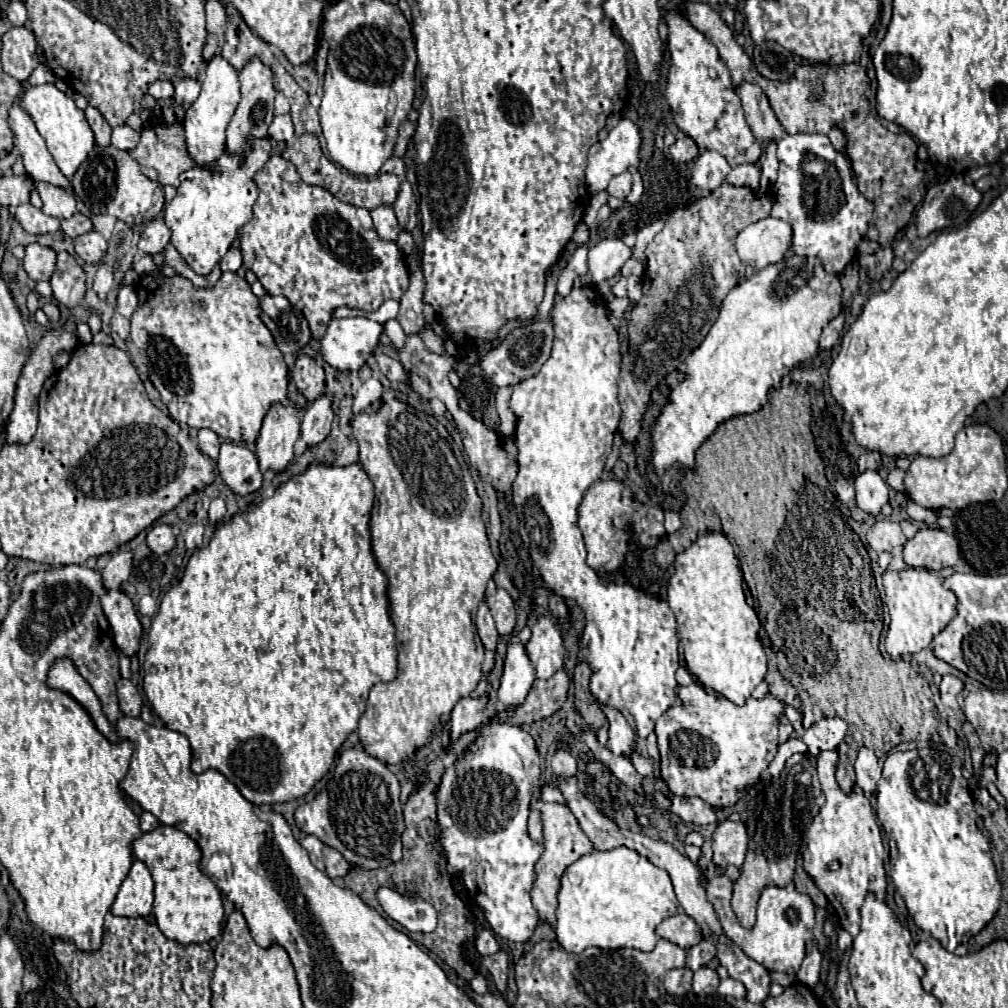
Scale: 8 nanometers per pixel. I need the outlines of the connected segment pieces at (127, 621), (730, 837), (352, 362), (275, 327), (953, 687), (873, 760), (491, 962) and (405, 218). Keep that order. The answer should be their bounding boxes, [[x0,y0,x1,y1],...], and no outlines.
[[101,590,141,656],[713,820,747,868],[321,318,383,372],[261,294,311,354],[939,676,963,696],[855,748,881,794],[481,950,507,992],[393,180,417,232]]

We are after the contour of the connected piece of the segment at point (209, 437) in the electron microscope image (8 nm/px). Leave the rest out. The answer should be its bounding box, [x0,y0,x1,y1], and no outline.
[199,428,221,458]

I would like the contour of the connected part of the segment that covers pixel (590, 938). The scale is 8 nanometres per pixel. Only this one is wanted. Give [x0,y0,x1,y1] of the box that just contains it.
[553,846,679,954]

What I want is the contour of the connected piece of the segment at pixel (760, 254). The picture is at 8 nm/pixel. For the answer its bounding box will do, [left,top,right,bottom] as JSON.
[735,216,793,270]

